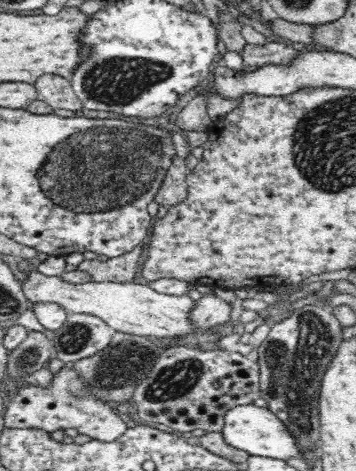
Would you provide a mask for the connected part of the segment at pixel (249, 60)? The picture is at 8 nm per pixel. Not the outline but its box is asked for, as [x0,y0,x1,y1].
[236,42,301,74]

